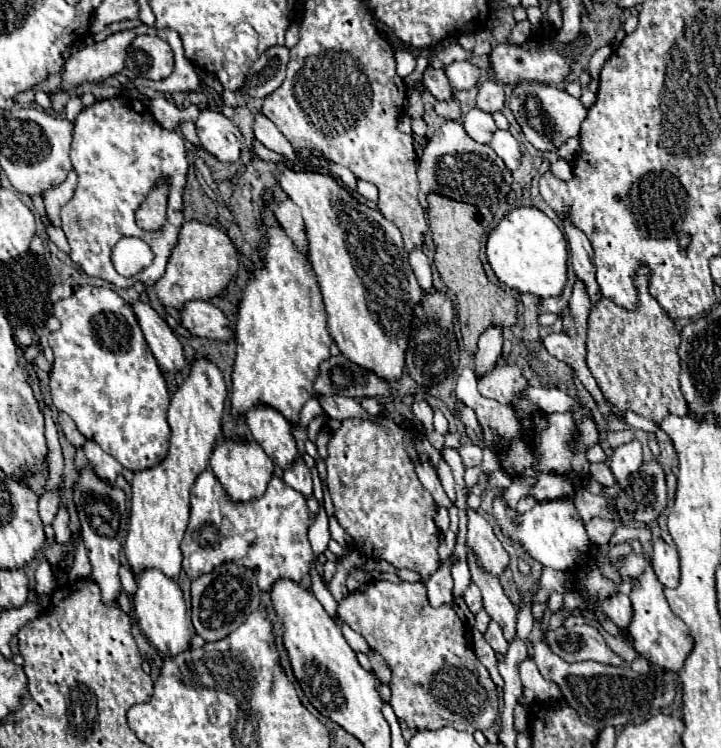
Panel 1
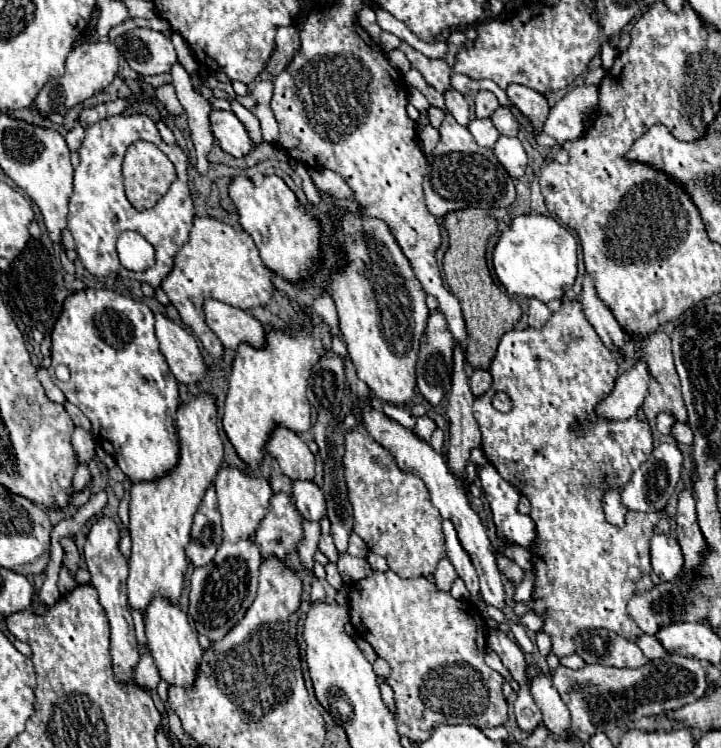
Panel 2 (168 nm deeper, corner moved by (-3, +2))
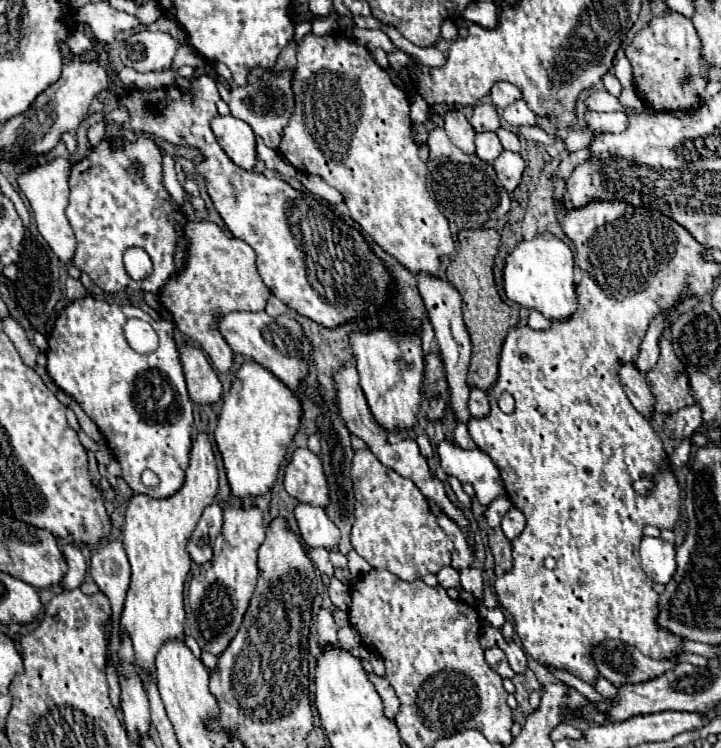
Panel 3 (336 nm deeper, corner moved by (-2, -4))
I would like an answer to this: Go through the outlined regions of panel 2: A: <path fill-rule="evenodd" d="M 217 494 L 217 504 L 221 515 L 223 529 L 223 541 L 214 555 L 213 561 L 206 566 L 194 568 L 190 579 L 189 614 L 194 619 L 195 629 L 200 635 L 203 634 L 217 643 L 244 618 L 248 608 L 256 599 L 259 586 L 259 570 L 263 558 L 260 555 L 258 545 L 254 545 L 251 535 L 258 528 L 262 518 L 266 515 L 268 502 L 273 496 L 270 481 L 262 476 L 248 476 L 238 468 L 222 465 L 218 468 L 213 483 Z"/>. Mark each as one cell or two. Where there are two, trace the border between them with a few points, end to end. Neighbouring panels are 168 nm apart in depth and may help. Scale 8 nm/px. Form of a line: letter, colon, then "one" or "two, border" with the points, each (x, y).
A: one

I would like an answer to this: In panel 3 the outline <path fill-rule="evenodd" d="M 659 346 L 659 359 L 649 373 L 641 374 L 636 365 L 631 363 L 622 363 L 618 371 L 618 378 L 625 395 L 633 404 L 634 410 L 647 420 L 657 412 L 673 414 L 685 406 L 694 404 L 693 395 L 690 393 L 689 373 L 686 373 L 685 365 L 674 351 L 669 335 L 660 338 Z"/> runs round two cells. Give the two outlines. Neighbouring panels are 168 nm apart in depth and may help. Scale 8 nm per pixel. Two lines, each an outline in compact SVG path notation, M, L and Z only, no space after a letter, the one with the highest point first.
M669 335L660 338L659 346L659 359L644 376L654 395L655 412L673 414L694 404L689 373L674 351Z
M622 363L618 371L622 389L625 395L637 410L647 420L655 414L654 395L647 384L646 376L637 370L636 365L631 363Z

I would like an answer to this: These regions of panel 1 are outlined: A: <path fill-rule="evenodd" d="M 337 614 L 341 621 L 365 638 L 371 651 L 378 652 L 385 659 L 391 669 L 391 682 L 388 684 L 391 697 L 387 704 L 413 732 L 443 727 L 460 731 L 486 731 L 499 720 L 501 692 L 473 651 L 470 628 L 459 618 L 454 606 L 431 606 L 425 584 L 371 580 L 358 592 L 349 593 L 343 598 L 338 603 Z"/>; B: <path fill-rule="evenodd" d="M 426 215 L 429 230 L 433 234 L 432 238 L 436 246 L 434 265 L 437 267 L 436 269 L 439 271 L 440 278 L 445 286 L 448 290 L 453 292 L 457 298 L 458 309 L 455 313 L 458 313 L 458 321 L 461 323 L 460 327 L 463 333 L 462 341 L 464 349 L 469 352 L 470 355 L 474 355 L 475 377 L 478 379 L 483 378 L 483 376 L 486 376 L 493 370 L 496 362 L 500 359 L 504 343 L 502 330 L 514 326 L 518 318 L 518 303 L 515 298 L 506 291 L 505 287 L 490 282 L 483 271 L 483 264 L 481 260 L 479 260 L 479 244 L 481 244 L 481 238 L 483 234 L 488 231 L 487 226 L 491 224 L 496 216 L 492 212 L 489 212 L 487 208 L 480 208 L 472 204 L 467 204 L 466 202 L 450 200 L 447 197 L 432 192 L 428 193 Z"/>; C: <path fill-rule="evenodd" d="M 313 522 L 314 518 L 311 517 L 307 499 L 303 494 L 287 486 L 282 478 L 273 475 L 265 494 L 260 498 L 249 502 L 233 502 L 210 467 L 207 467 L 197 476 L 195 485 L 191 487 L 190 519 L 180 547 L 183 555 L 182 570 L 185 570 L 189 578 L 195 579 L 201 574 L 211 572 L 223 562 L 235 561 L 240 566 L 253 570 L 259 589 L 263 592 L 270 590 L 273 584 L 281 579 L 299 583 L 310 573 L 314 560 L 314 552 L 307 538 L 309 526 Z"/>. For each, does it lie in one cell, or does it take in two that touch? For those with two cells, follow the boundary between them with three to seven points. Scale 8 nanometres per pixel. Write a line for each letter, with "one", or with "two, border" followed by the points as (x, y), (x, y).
A: one
B: two, border (502, 329), (498, 326), (489, 327), (478, 338), (474, 354)
C: one

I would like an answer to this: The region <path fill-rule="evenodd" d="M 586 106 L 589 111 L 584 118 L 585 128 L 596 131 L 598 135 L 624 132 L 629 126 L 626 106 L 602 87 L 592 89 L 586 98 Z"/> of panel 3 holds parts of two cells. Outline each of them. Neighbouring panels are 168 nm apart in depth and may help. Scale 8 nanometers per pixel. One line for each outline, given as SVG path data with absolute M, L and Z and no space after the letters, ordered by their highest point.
M602 87L592 89L591 95L586 98L586 106L589 111L609 113L621 111L627 113L626 106L621 105L621 101L605 91Z
M588 111L584 120L586 121L585 128L596 131L598 135L624 132L629 126L627 113L621 111L609 113Z

